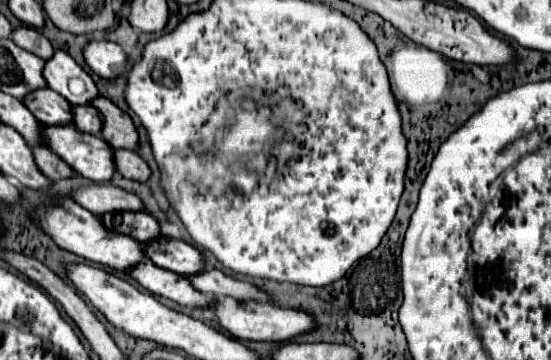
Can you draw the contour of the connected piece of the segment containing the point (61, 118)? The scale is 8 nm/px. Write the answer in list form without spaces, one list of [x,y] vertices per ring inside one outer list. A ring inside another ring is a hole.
[[[41,89],[23,99],[27,109],[43,121],[43,125],[73,125],[73,107],[55,91]]]

